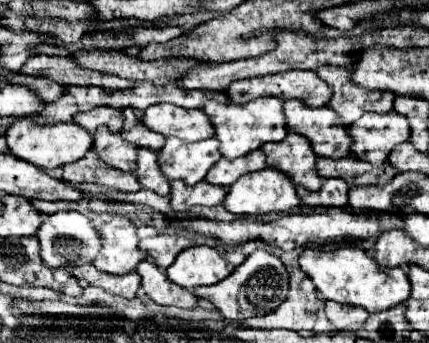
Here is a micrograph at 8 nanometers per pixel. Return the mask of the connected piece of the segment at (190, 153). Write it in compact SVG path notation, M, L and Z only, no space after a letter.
M166 138L164 148L158 152L158 164L166 178L182 180L188 186L204 180L208 170L220 160L218 140L208 138L206 142L184 144L178 138Z

